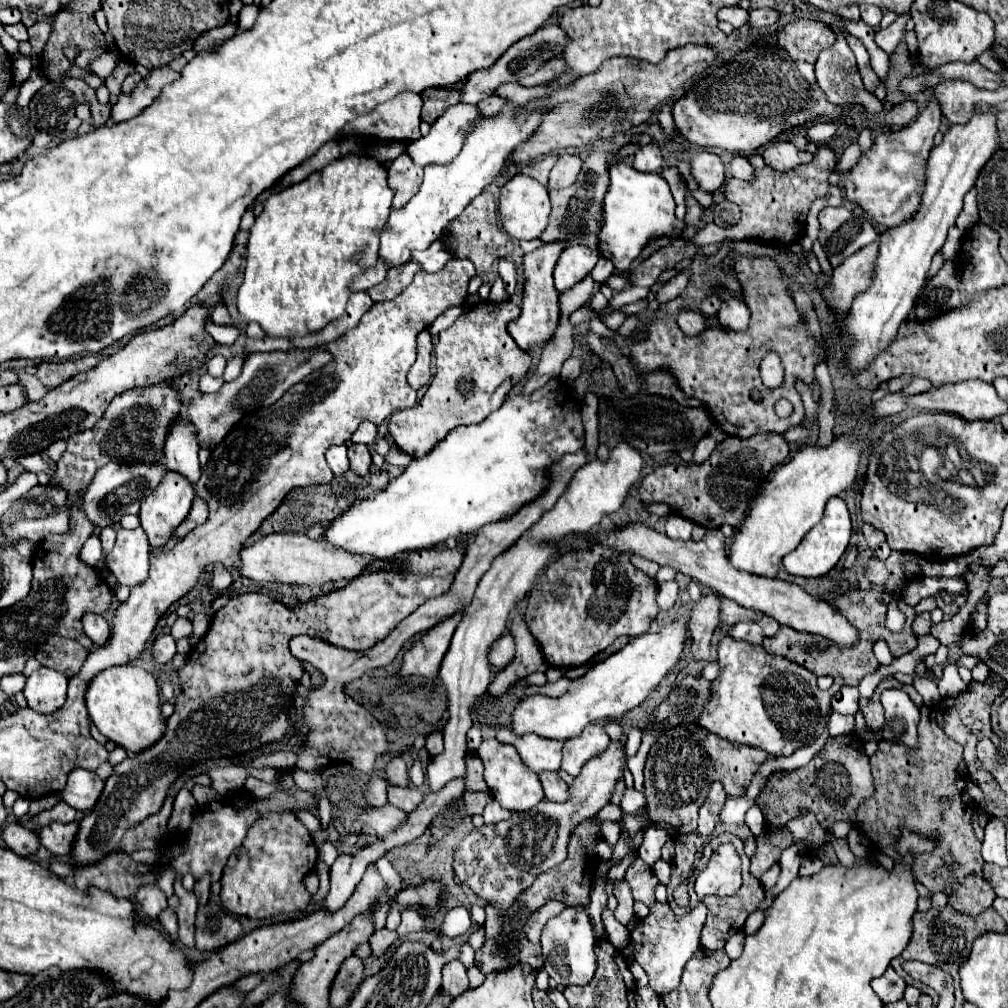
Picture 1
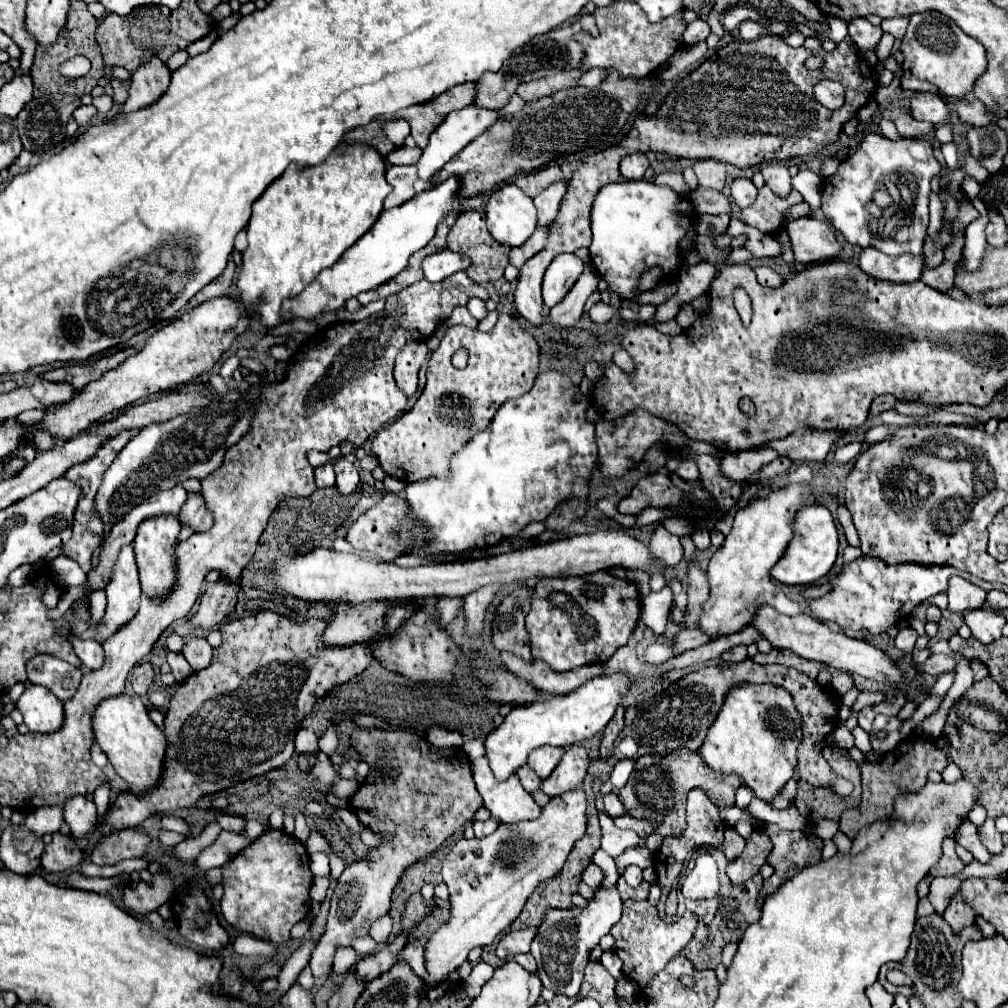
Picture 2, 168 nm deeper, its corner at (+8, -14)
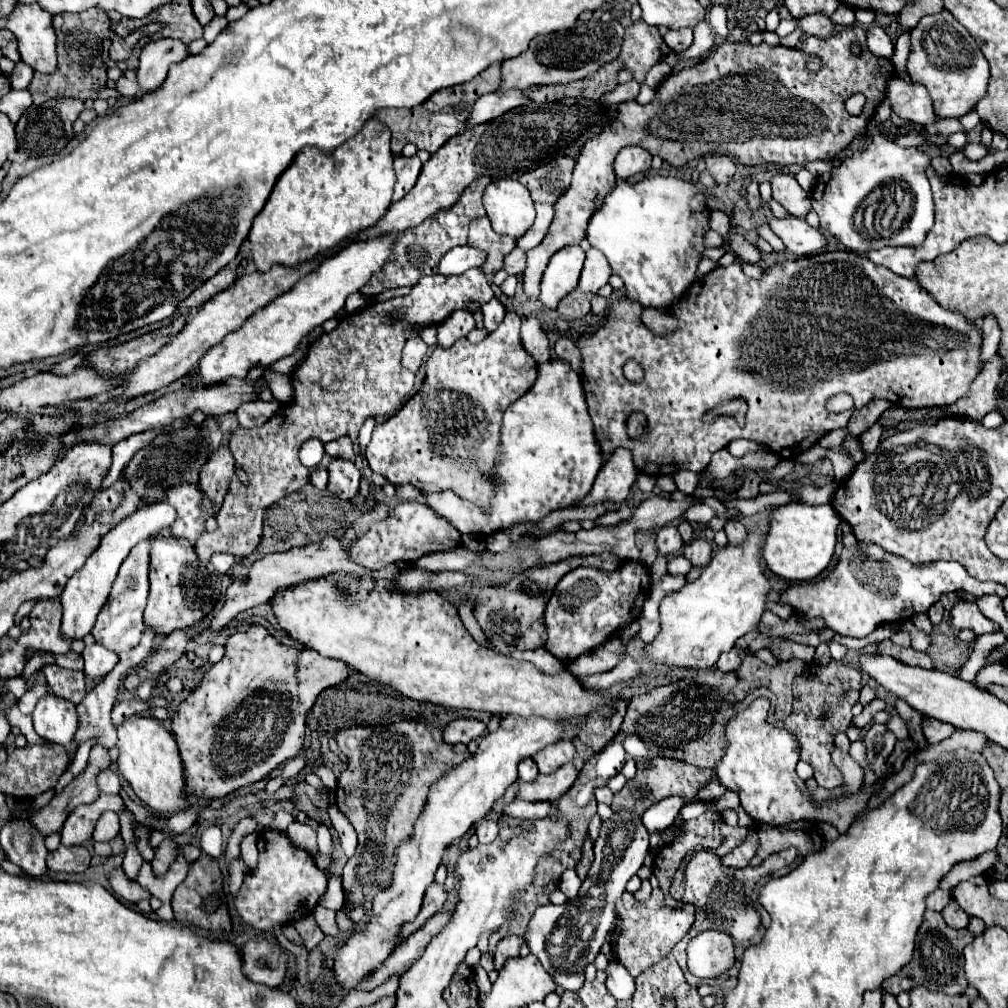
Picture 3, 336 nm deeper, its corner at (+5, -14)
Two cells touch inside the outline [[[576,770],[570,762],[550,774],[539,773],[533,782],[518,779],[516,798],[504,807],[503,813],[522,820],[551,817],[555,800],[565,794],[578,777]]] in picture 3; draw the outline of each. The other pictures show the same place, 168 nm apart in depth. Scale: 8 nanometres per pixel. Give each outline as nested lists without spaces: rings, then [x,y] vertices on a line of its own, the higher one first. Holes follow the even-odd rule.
[[[573,762],[560,766],[550,774],[538,774],[533,782],[518,779],[518,791],[515,799],[528,802],[555,803],[574,784],[579,772]]]
[[[514,799],[508,803],[503,813],[514,818],[526,819],[544,819],[551,817],[553,803],[550,802],[528,802]]]

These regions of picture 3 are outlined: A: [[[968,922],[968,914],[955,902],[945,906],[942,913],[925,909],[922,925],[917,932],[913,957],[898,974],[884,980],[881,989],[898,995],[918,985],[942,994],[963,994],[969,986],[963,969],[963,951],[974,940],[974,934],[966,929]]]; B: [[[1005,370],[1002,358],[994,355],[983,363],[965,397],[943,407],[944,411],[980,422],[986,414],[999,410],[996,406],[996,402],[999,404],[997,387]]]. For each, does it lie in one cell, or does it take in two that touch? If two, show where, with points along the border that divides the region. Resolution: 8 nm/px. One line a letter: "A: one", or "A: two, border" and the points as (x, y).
A: two, border (942, 913), (943, 920), (951, 928), (965, 928)
B: one

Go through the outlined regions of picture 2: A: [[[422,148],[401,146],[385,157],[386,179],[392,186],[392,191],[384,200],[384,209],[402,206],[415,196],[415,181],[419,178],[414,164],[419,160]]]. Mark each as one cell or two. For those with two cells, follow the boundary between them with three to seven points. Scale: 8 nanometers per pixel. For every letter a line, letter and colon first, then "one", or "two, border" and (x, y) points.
A: two, border (413, 165), (397, 164), (386, 167)

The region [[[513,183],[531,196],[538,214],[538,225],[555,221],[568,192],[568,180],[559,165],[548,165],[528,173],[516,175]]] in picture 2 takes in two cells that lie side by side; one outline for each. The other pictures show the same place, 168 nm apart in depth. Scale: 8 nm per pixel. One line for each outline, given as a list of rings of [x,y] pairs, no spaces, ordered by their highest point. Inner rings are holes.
[[[554,164],[528,173],[520,173],[520,175],[516,175],[512,182],[520,190],[523,190],[527,196],[534,198],[553,182],[562,178],[564,178],[562,169],[559,165]]]
[[[565,178],[553,182],[542,190],[533,201],[538,214],[538,225],[550,224],[555,221],[562,205],[563,197],[568,192],[568,180]]]

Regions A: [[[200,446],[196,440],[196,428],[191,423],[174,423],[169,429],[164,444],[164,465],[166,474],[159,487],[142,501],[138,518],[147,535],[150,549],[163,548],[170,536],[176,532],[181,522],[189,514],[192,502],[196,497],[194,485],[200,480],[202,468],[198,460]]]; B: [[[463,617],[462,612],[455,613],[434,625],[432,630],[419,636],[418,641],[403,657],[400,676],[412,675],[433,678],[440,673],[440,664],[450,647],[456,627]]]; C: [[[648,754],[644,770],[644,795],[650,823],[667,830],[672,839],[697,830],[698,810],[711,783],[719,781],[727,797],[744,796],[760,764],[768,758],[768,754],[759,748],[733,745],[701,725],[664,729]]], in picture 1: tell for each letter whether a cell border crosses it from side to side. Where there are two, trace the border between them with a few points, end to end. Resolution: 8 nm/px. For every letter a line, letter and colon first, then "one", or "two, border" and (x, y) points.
A: two, border (166, 471), (177, 472), (193, 485)
B: one
C: one

